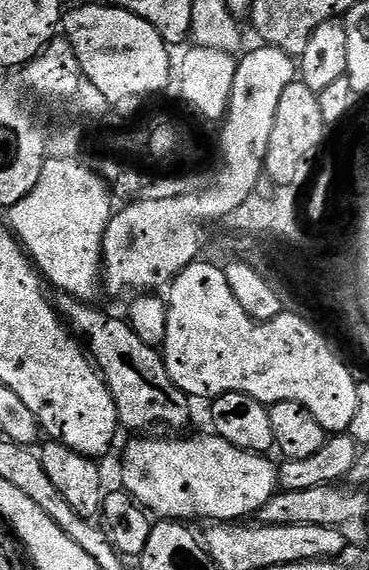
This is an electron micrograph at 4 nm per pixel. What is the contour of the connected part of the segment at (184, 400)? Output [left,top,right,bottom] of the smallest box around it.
[56,296,191,432]

